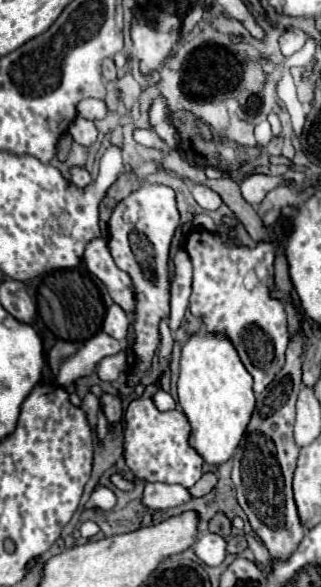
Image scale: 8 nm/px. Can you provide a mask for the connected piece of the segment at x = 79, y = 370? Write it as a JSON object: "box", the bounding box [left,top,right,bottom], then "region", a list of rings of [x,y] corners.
{"box":[55,332,122,388],"region":[[[104,332],[92,336],[92,340],[84,342],[76,354],[72,354],[64,360],[55,383],[67,388],[76,379],[90,376],[103,358],[114,356],[116,352],[120,352],[120,348],[122,348],[122,342],[118,342],[116,338],[112,338]]]}

